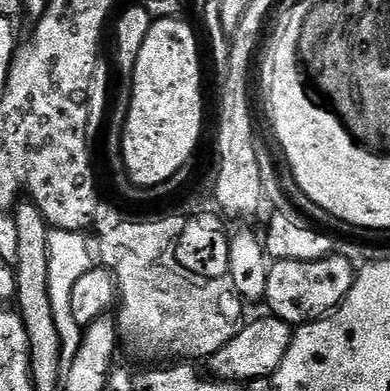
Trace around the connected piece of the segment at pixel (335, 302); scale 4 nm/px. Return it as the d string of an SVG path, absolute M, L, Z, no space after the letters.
M341 254L326 256L316 262L288 262L276 260L269 265L268 282L264 304L269 311L285 324L301 326L319 319L331 312L342 303L352 290L356 268L350 265L350 260Z

